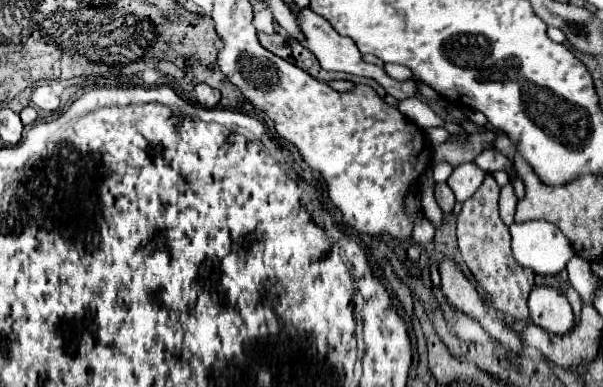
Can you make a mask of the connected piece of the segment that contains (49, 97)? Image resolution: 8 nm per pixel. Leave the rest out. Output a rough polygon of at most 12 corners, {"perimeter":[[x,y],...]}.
{"perimeter":[[50,85],[34,87],[32,103],[56,111],[60,99]]}

